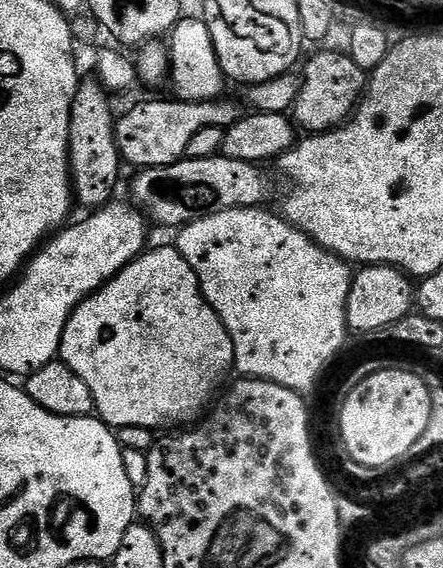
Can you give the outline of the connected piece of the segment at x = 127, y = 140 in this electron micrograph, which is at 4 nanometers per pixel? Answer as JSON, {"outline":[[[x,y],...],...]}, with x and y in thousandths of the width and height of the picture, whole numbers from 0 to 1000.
{"outline":[[[492,173],[467,178],[336,176],[330,183],[309,183],[282,206],[262,213],[262,246],[273,280],[284,290],[302,289],[302,298],[357,296],[393,289],[415,276],[431,243],[449,229],[470,225],[517,225],[542,210],[530,181]]]}

